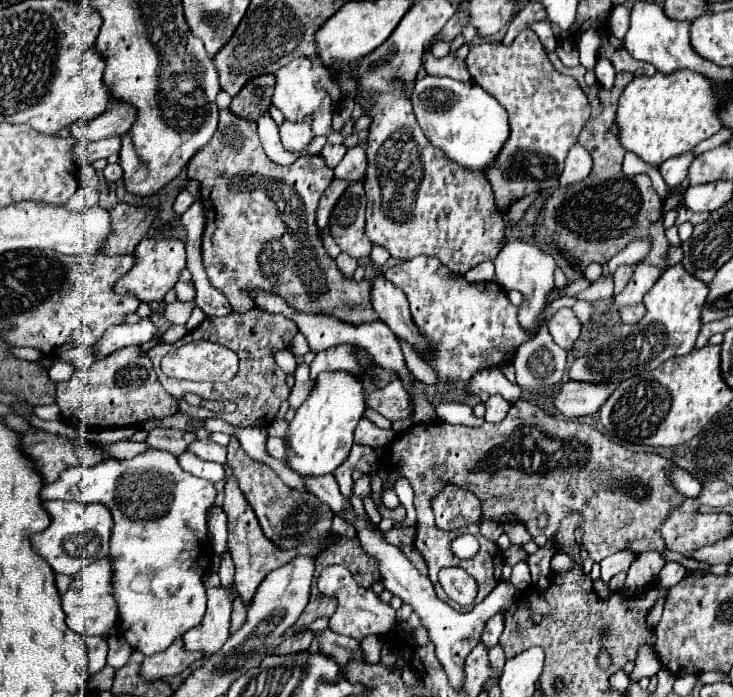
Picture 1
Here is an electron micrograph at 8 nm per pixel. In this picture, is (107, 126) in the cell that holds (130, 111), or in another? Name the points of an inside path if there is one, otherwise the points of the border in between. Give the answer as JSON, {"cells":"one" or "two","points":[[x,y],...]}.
{"cells":"one","points":[[117,118]]}

